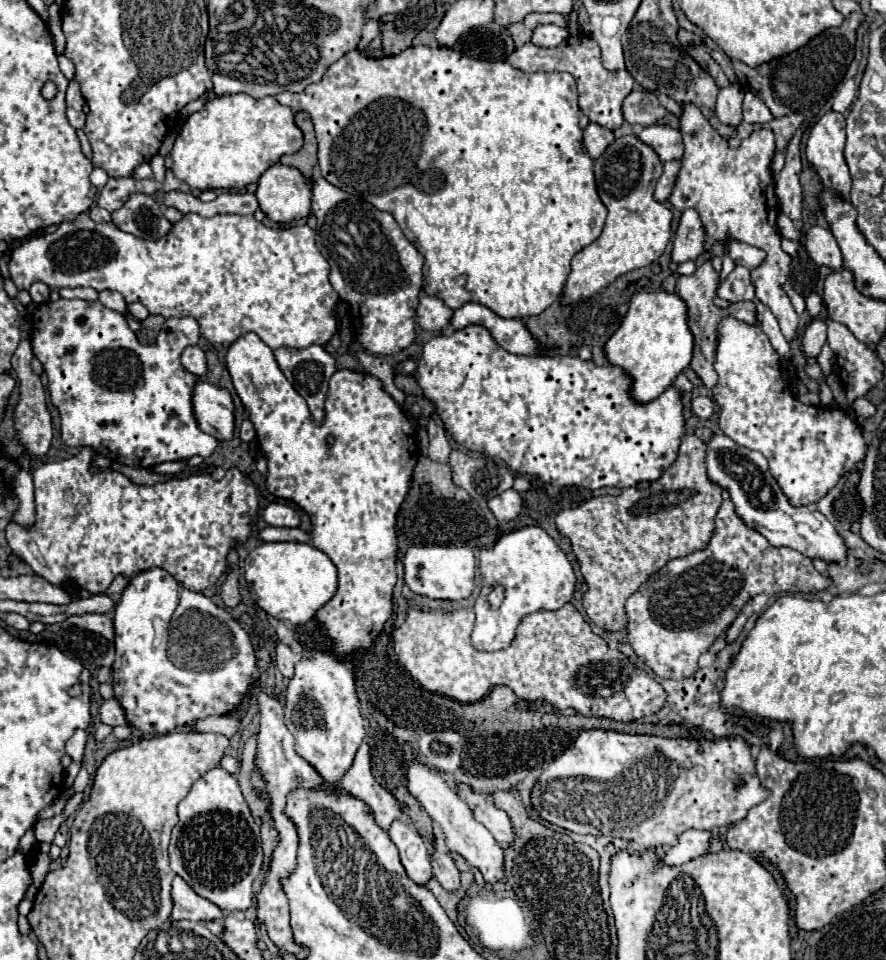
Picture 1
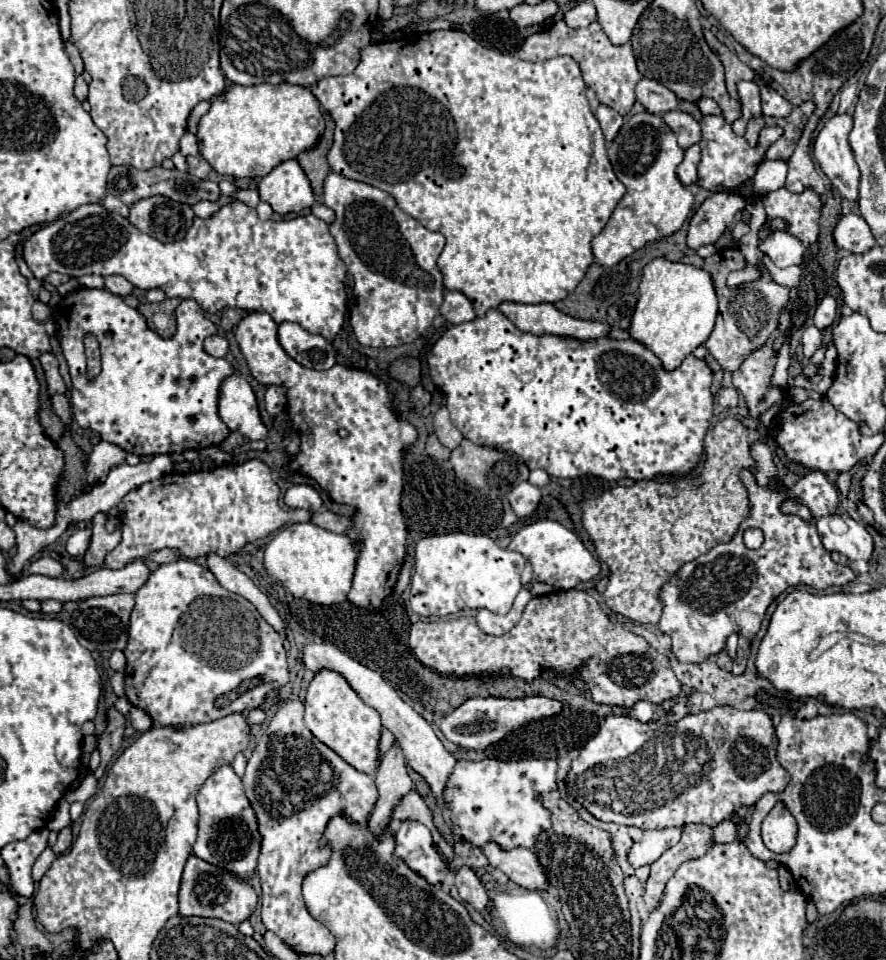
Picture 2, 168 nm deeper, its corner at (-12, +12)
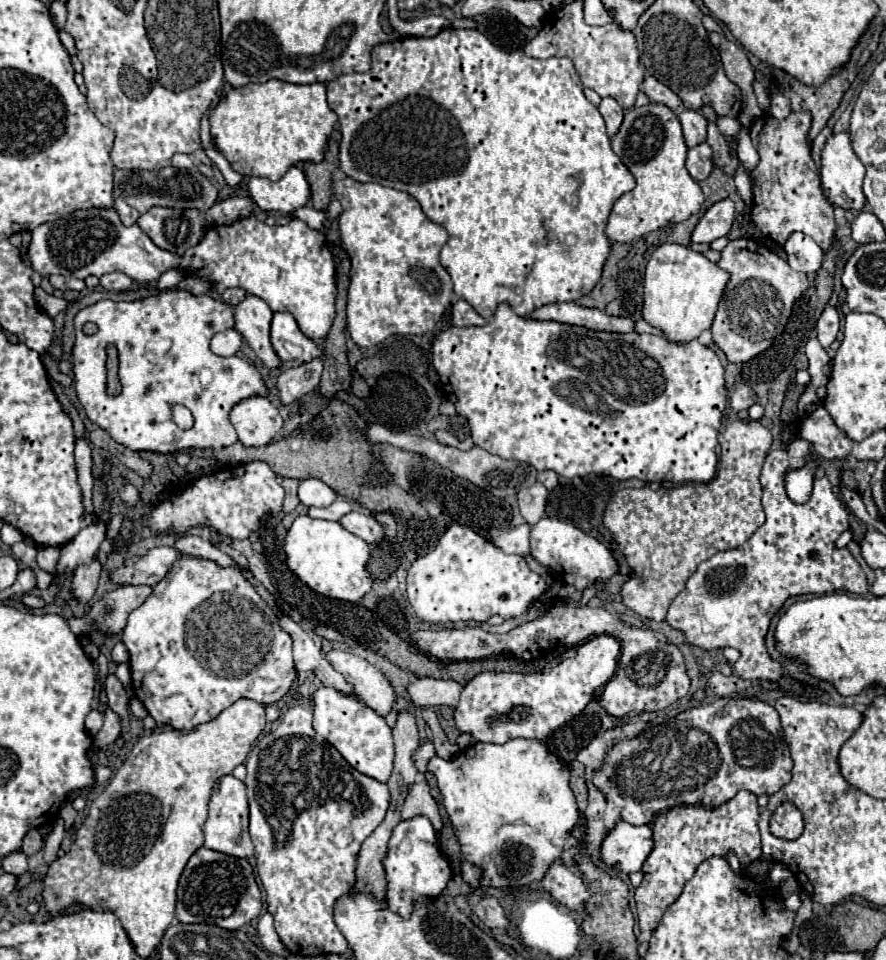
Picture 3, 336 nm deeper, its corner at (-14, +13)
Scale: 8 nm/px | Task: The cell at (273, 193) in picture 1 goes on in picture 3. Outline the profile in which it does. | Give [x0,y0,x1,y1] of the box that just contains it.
[248,167,310,213]

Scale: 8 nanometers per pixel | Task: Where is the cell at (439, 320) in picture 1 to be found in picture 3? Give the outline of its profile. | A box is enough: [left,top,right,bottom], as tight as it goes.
[452,299,486,327]

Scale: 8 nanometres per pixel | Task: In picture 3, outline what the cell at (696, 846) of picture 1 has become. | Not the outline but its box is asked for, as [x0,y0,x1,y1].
[602,821,654,873]

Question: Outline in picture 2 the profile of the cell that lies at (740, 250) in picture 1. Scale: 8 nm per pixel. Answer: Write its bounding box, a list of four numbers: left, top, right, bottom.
[760,232,806,268]

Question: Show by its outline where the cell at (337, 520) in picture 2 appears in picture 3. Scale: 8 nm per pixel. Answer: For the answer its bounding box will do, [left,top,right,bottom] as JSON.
[338,509,386,545]

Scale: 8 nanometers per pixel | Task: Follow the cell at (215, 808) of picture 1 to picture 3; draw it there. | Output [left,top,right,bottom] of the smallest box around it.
[204,775,254,859]

